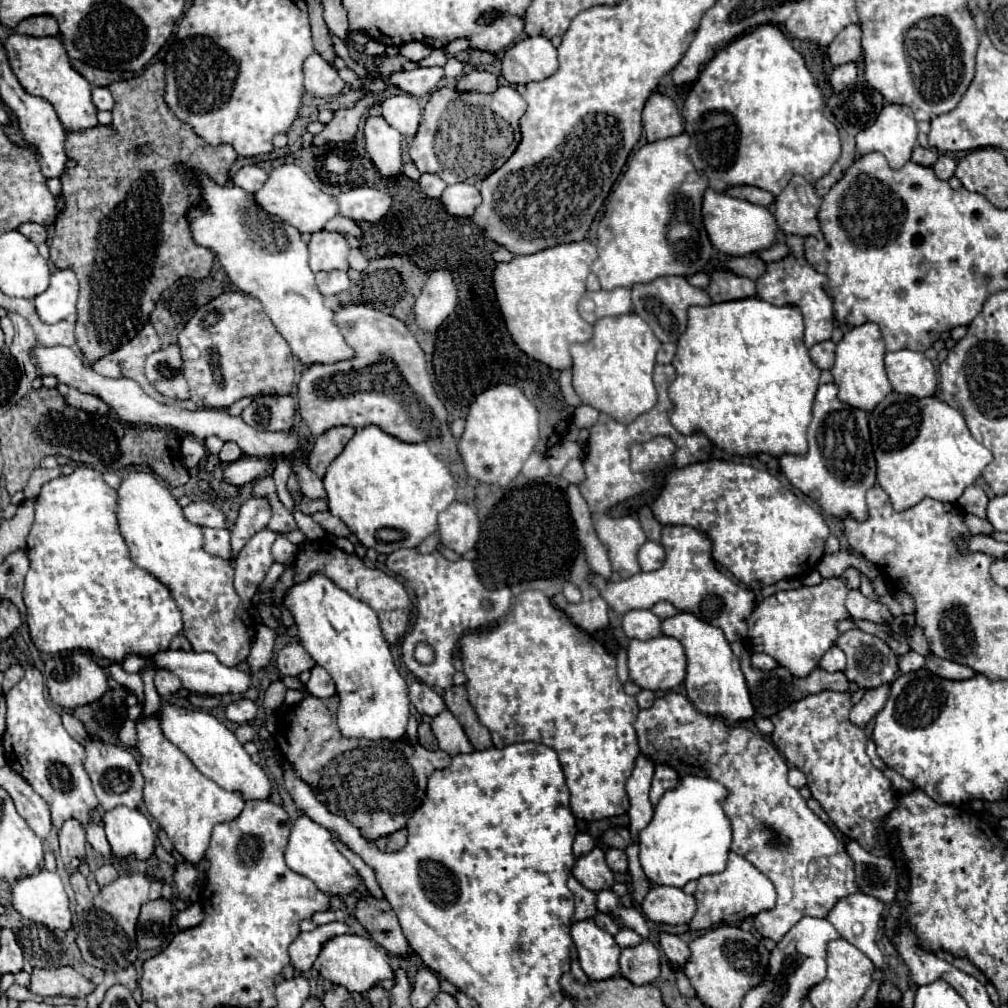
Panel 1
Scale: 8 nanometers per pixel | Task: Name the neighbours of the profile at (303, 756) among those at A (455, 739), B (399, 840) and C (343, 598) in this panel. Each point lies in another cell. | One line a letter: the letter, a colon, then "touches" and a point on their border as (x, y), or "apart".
A: touches (446, 752)
B: touches (390, 834)
C: touches (358, 737)

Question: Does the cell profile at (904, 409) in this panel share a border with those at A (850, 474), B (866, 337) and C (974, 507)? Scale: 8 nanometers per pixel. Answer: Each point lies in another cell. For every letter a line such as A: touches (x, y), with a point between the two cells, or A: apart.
A: touches (872, 447)
B: touches (880, 401)
C: touches (964, 490)

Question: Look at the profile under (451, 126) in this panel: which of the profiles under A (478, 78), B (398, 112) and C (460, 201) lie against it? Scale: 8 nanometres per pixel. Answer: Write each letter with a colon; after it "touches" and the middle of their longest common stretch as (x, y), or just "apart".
A: touches (478, 91)
B: touches (418, 123)
C: touches (464, 182)

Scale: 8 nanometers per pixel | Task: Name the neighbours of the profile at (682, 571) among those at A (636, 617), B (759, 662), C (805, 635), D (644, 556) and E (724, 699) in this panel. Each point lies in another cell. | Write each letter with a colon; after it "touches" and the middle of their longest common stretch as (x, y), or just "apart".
A: touches (635, 609)
B: apart
C: touches (748, 619)
D: touches (662, 561)
E: touches (708, 624)

